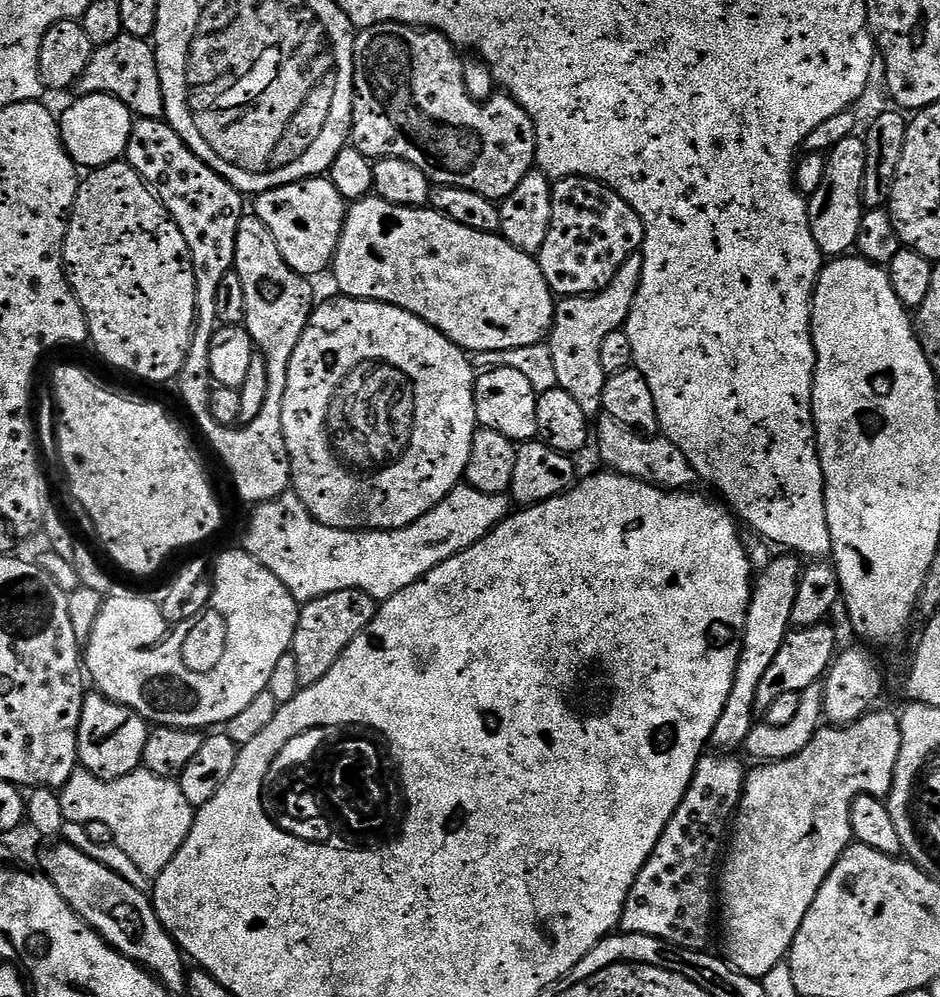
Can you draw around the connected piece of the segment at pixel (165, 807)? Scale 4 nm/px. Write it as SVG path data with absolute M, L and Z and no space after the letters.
M78 770L64 783L64 787L59 789L59 793L62 814L69 825L83 826L90 822L102 822L110 826L115 847L120 847L125 858L142 875L149 878L159 876L162 870L166 870L166 866L170 866L174 854L178 854L192 829L194 806L186 802L186 794L182 794L179 783L156 776L147 770L137 770L117 780L99 780L94 774Z

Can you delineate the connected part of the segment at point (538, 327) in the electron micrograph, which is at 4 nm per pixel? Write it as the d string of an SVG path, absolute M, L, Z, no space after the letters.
M375 194L355 201L347 209L344 217L344 229L340 235L340 242L336 251L336 259L332 262L330 272L331 275L336 275L336 284L340 287L339 291L343 295L352 296L355 300L377 300L383 304L398 306L402 310L422 318L430 326L434 326L442 335L450 338L450 342L454 342L469 354L475 354L475 352L516 352L519 348L532 348L535 344L543 345L552 331L552 323L556 318L558 300L550 290L550 286L540 269L540 261L536 256L518 250L509 240L505 240L503 236L497 233L470 230L470 226L462 226L431 207L407 208L406 206L398 206L381 200Z

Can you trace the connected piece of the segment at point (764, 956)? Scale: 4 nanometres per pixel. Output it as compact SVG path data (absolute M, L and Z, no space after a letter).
M876 710L869 712L867 716L860 717L855 724L821 727L811 742L797 756L790 757L788 760L761 763L756 766L758 768L754 769L753 772L751 769L747 773L740 806L736 809L734 815L734 830L736 826L736 834L733 840L732 837L730 840L732 853L729 854L728 861L726 861L726 856L722 864L722 871L718 876L718 900L722 905L722 916L723 912L725 916L725 953L723 952L723 955L726 957L727 963L731 964L743 976L763 978L770 973L770 970L774 970L779 964L785 963L788 951L792 949L792 943L798 934L798 926L802 926L802 918L806 918L806 910L810 910L810 906L814 902L822 882L826 882L830 870L840 861L840 855L848 849L849 844L853 843L854 837L850 826L852 803L859 796L887 797L889 790L892 789L894 774L896 773L896 748L892 746L890 748L880 748L880 716L878 712Z

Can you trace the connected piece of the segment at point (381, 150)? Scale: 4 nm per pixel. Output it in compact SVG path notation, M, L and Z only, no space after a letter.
M376 24L373 28L363 29L357 35L354 46L354 86L352 87L354 95L352 97L350 144L351 147L357 148L363 156L368 157L373 162L384 160L388 156L410 162L414 166L418 166L418 170L422 170L422 174L426 174L433 185L474 190L486 198L502 202L507 196L514 194L518 190L518 184L526 178L526 174L533 171L536 162L536 124L530 118L530 114L526 114L526 110L522 110L522 106L513 96L497 94L483 103L470 98L464 81L464 60L459 54L461 55L457 45L444 37L441 32L435 30L410 24Z

